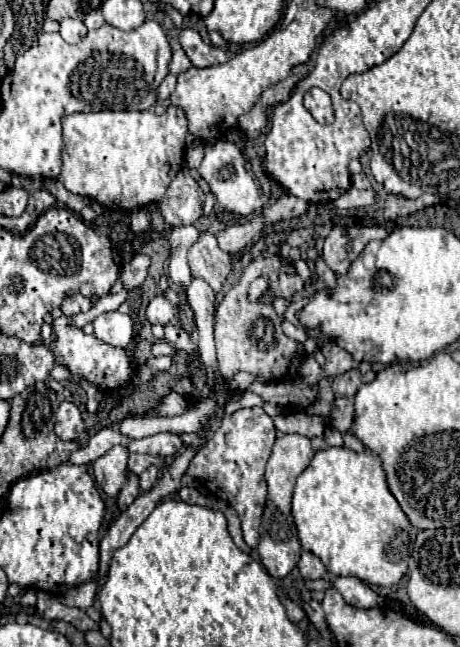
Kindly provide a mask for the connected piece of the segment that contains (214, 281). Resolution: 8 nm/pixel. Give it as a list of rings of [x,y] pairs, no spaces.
[[[211,231],[199,233],[199,239],[191,245],[187,259],[191,275],[203,278],[215,293],[220,291],[232,269],[231,255],[219,249],[217,239]]]

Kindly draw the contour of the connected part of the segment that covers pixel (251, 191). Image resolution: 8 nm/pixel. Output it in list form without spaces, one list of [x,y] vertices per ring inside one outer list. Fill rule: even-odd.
[[[213,141],[205,145],[205,159],[199,167],[201,177],[209,183],[211,191],[215,193],[219,205],[241,217],[241,215],[251,215],[253,211],[259,211],[263,207],[263,195],[259,193],[259,185],[255,185],[255,177],[245,169],[245,159],[241,151],[229,143],[229,141]]]

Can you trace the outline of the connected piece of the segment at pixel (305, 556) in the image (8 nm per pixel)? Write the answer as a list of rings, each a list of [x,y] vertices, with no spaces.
[[[303,551],[301,553],[301,559],[299,559],[299,573],[303,579],[321,579],[327,575],[327,569],[325,565],[321,563],[319,557],[315,557],[313,553],[309,551]]]

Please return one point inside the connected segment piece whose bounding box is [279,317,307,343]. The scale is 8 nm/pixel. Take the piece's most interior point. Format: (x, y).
(291, 331)

